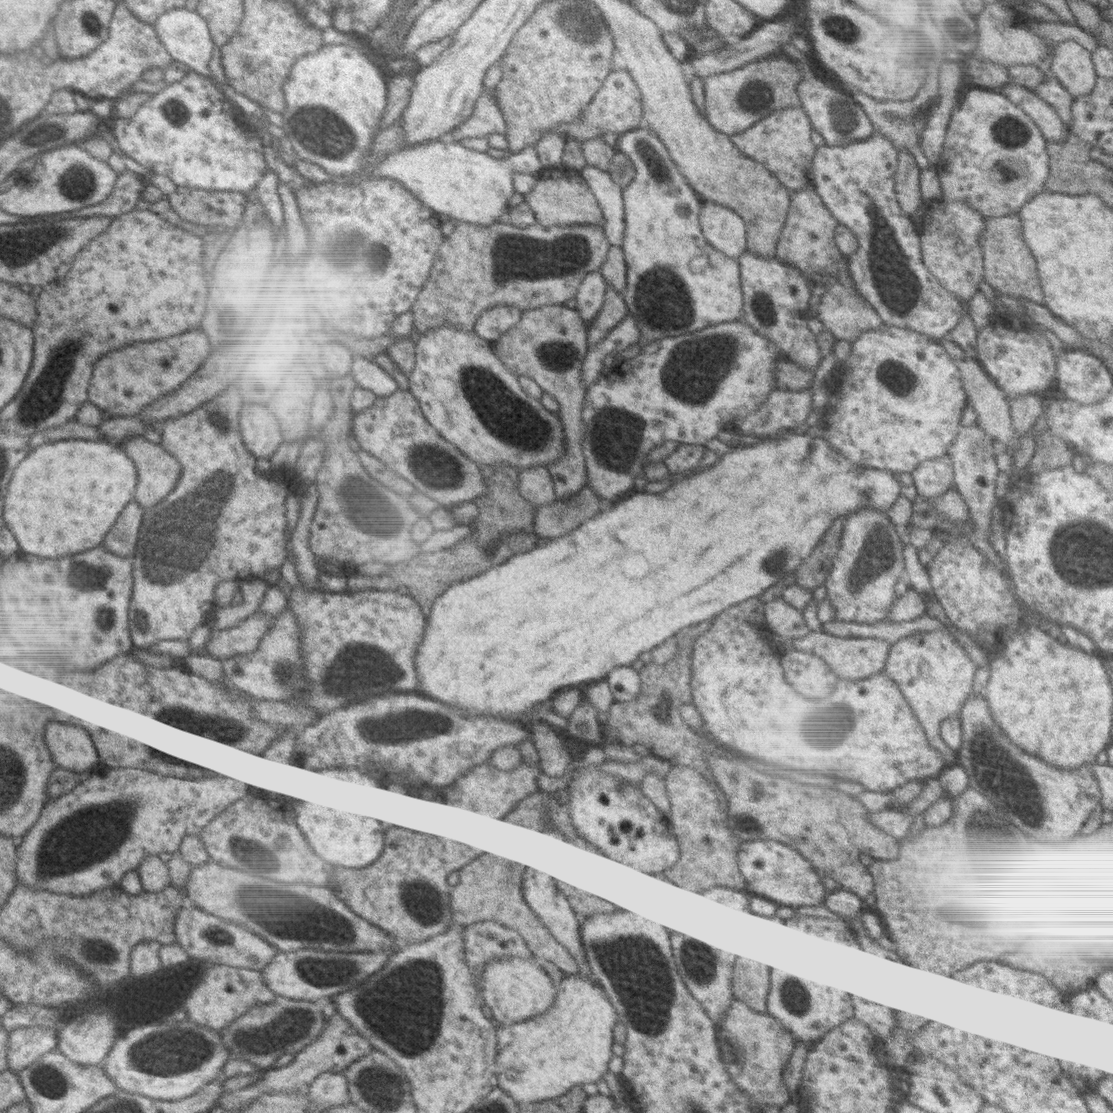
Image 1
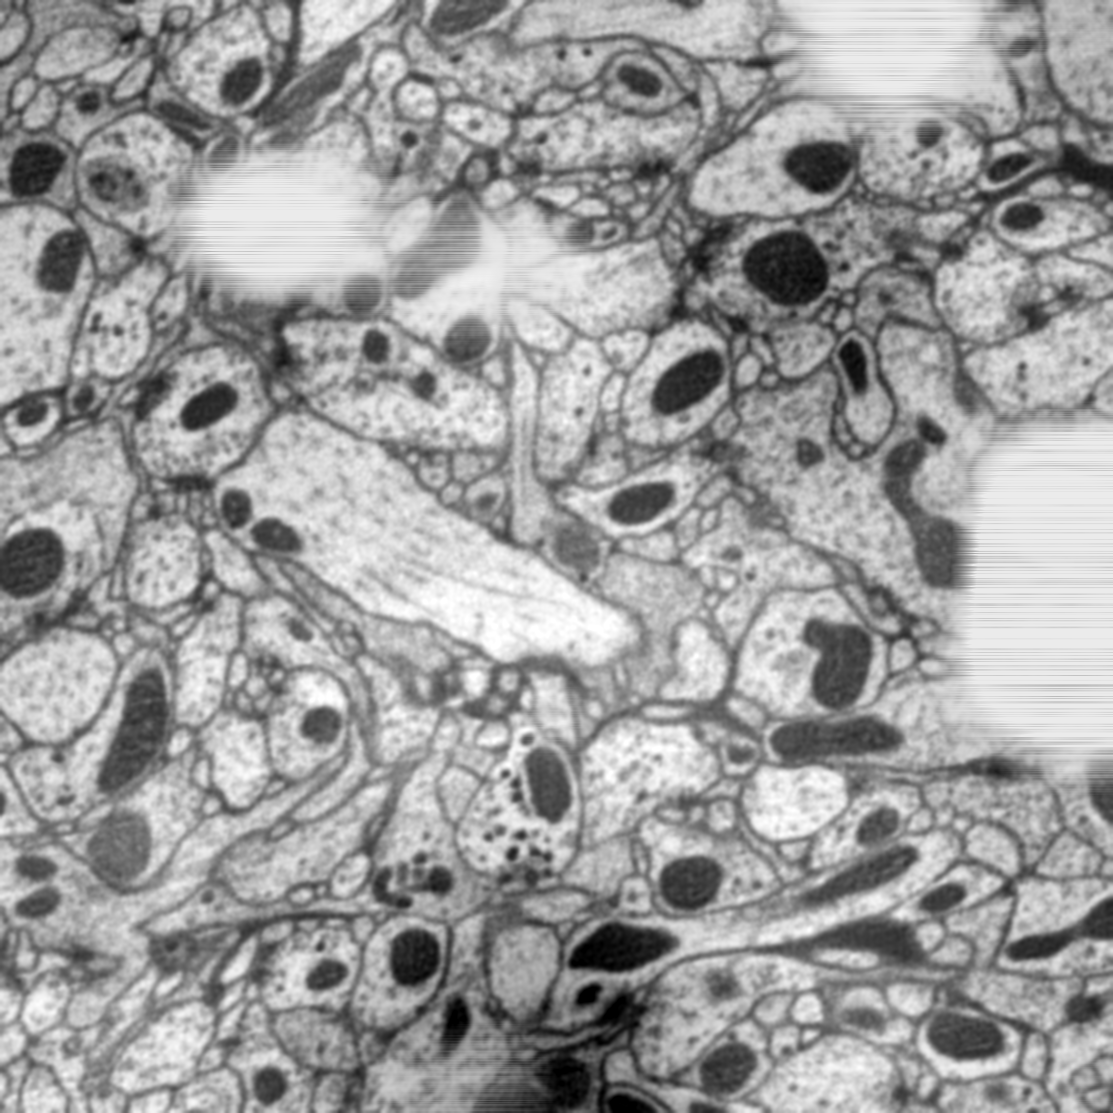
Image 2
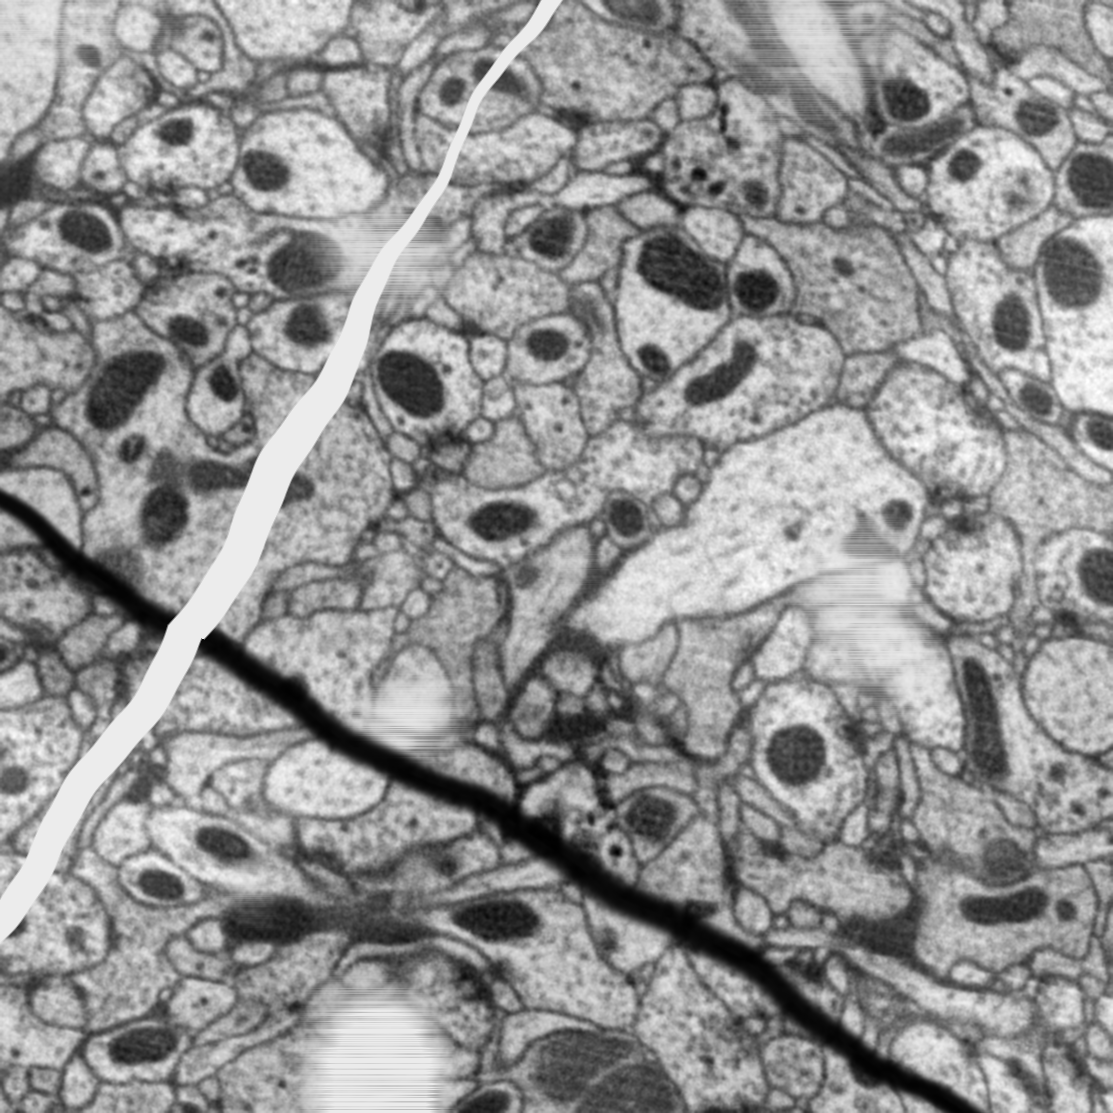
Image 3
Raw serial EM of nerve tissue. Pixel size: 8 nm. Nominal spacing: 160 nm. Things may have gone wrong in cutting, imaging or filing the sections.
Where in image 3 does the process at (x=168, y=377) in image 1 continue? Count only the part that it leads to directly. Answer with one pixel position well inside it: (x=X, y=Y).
(x=10, y=350)

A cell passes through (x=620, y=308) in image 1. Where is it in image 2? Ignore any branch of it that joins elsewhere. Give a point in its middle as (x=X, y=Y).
(x=536, y=521)

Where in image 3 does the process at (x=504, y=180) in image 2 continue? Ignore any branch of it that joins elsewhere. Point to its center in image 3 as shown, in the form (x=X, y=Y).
(x=649, y=209)

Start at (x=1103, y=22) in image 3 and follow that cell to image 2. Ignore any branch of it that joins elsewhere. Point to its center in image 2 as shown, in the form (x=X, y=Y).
(x=8, y=43)

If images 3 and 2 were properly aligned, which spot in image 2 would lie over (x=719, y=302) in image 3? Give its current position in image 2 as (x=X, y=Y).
(x=400, y=295)

